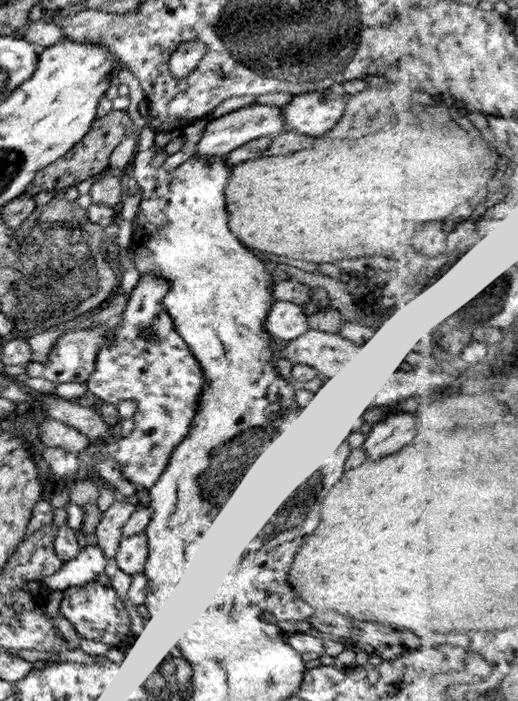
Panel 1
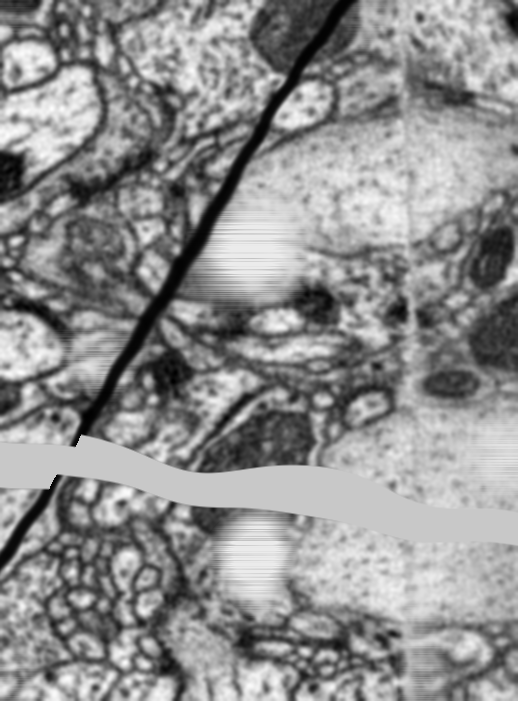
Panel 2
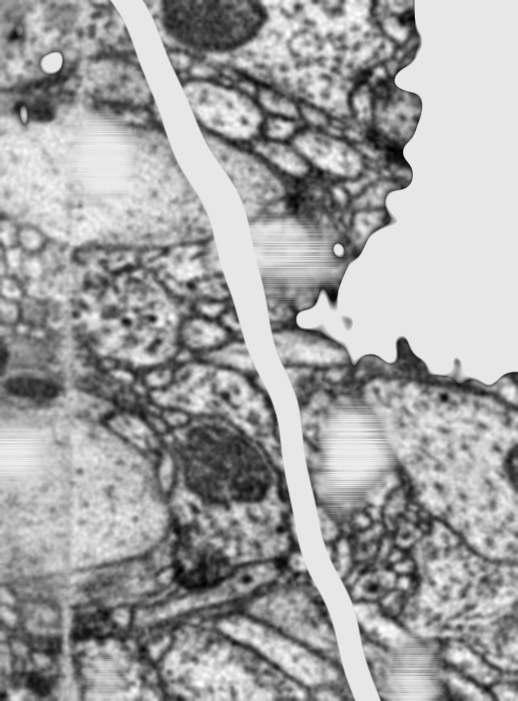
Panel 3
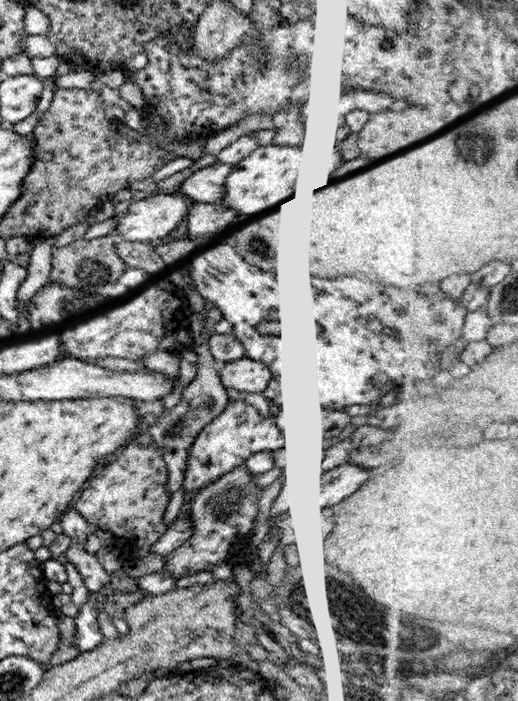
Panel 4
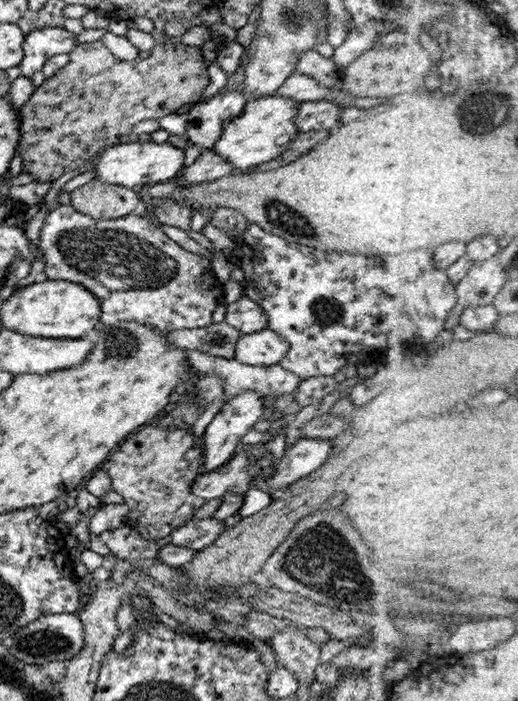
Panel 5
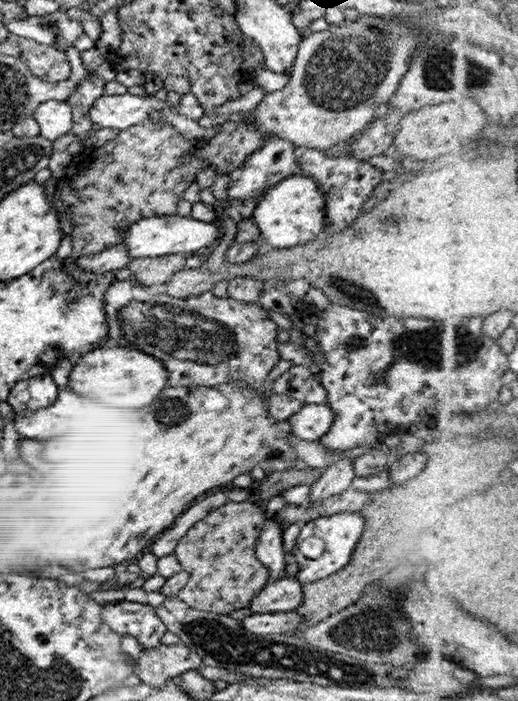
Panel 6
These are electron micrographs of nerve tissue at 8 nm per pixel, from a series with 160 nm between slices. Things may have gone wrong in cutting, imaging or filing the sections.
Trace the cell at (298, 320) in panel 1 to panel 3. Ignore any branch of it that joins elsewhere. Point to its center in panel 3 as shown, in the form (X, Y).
(198, 334)

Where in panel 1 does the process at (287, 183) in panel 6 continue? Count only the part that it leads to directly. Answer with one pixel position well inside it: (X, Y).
(314, 114)

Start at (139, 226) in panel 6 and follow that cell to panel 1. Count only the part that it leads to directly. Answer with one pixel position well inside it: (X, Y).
(222, 136)

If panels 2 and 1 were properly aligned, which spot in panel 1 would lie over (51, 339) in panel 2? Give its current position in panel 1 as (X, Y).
(17, 335)

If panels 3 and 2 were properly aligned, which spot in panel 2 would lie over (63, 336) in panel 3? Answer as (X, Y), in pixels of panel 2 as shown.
(416, 334)

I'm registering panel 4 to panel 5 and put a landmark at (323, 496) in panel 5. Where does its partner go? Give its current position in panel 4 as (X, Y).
(336, 531)

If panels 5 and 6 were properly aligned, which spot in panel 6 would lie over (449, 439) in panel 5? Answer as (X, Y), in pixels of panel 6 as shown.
(500, 504)

